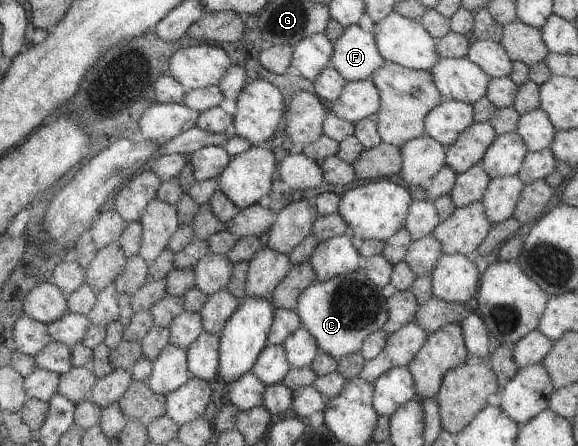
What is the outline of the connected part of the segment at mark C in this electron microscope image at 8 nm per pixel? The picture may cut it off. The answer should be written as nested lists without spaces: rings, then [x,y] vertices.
[[[357,268],[350,273],[334,276],[326,281],[317,281],[306,286],[297,297],[294,311],[300,326],[314,339],[319,351],[334,359],[357,353],[363,339],[387,320],[385,298],[380,288]]]

